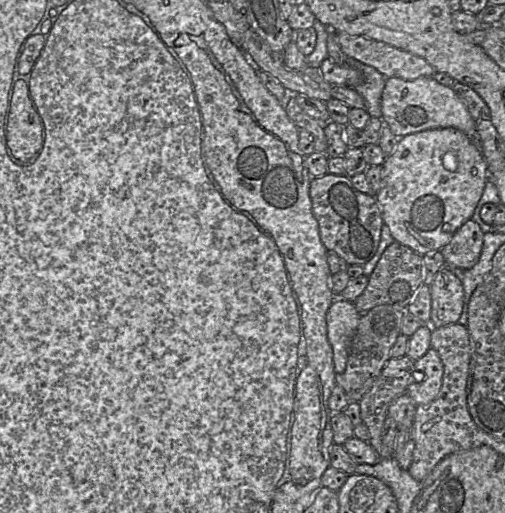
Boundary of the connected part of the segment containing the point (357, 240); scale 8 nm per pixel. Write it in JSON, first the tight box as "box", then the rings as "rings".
{"box":[309,173,384,265],"rings":[[[331,173],[313,178],[309,195],[320,238],[327,251],[335,252],[348,265],[364,265],[369,261],[377,251],[384,224],[375,195],[357,191],[345,174]]]}

